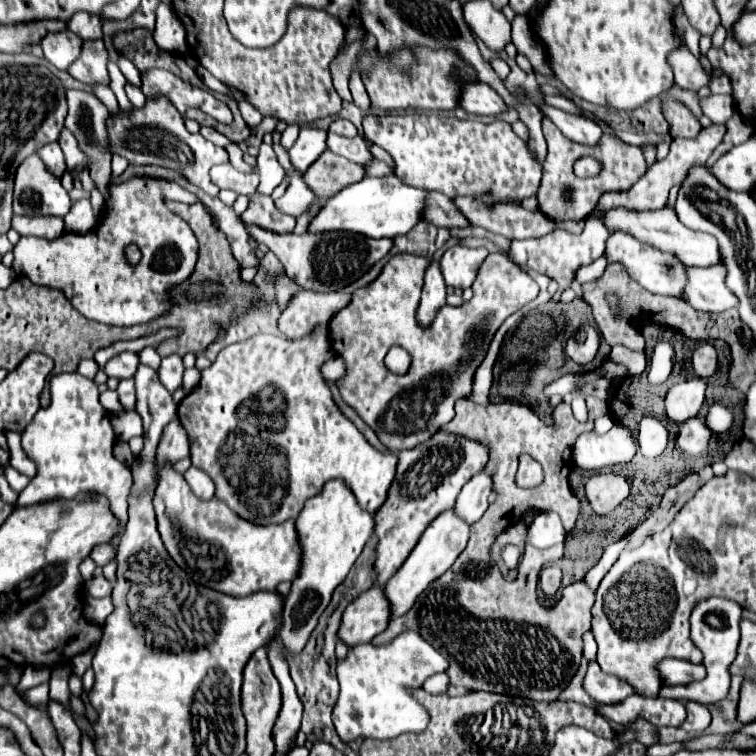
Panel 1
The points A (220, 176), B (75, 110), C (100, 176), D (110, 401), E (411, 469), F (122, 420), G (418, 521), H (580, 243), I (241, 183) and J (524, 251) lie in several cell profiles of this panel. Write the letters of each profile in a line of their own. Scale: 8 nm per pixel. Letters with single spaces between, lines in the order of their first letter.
A I
B C
D
E G
F
H J

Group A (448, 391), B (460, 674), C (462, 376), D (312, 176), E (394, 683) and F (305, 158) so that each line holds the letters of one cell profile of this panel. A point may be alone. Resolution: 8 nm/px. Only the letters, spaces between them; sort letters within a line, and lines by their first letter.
A C
B
D
E
F

